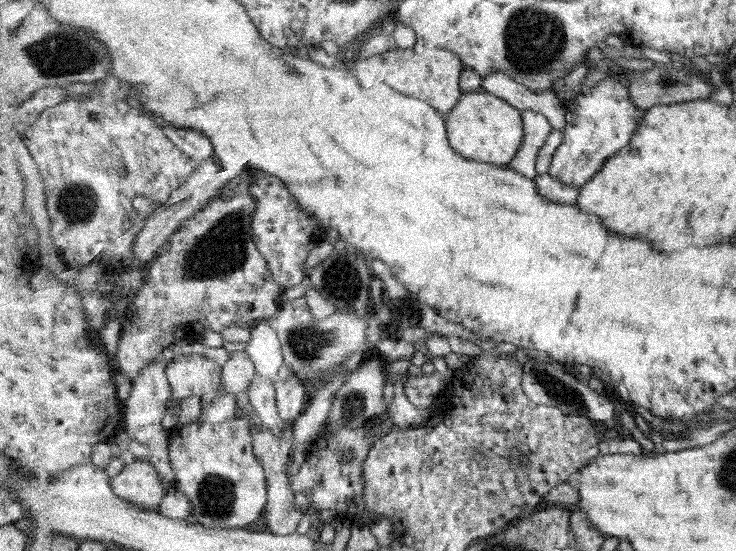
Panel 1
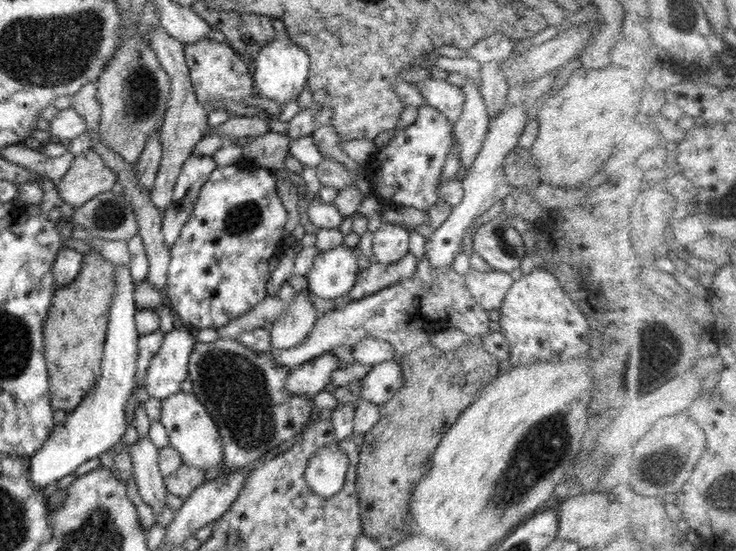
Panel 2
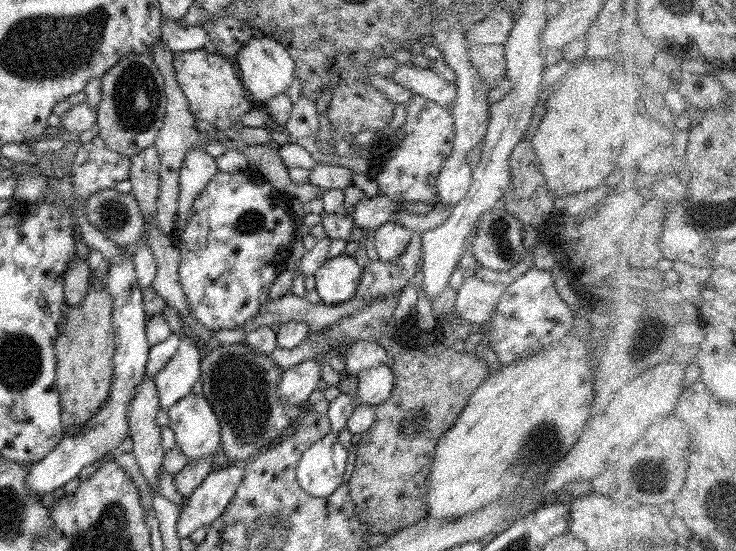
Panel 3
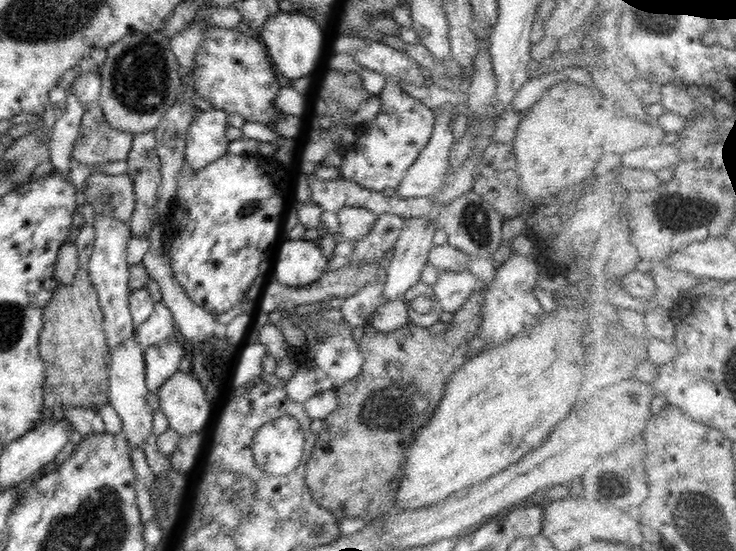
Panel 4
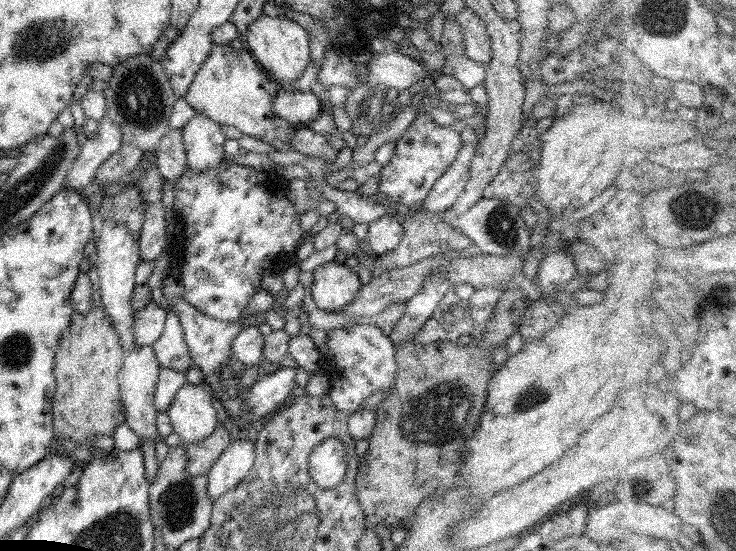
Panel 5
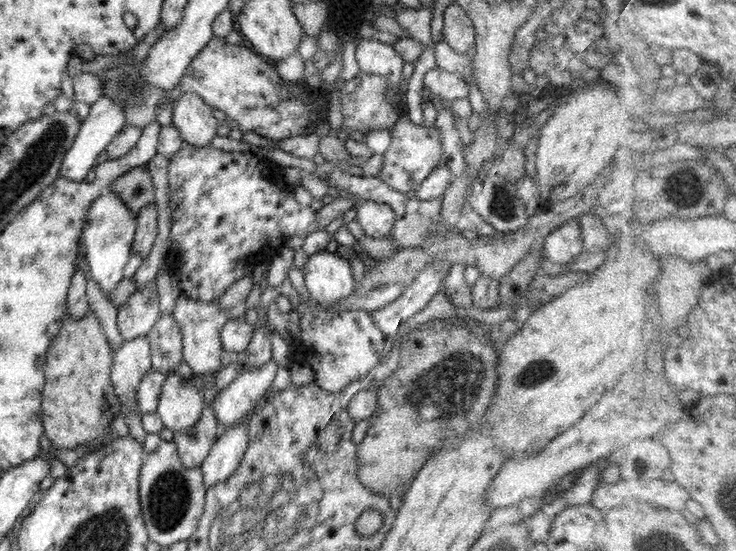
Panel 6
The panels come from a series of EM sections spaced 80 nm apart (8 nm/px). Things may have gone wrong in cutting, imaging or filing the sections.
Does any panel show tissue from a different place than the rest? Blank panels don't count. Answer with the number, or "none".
1

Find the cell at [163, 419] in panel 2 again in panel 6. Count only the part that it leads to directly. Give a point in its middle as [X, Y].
[180, 406]

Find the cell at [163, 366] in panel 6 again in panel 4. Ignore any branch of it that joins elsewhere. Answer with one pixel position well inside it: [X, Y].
[156, 331]

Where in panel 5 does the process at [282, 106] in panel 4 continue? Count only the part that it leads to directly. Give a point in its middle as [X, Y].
[302, 109]

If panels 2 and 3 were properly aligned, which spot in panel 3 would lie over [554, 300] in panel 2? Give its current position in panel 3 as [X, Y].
[542, 302]

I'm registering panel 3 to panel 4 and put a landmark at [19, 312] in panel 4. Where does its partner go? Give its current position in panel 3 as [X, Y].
[37, 348]

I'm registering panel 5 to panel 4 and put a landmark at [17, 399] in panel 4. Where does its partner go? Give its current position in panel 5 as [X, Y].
[32, 424]

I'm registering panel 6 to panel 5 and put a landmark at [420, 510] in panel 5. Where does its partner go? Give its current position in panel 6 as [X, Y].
[422, 482]

